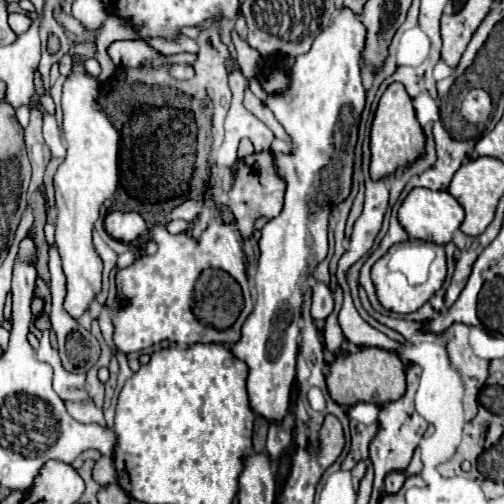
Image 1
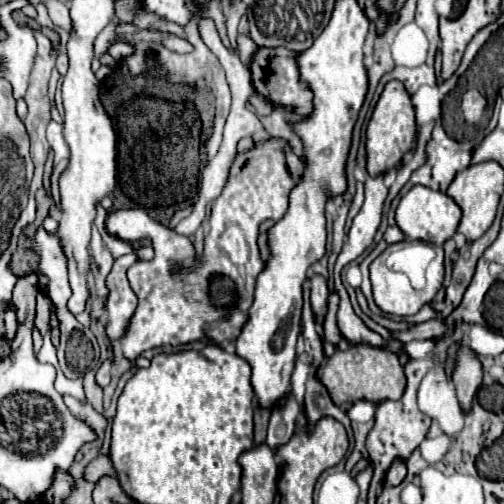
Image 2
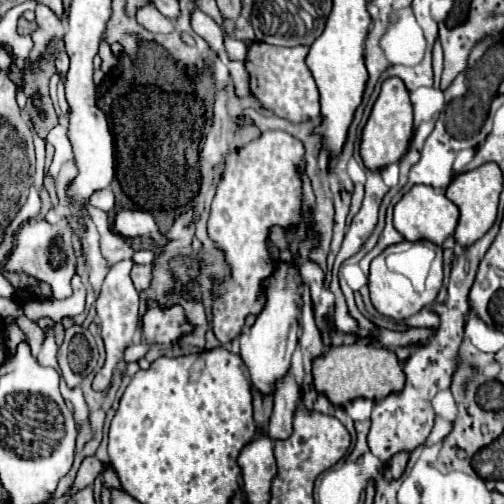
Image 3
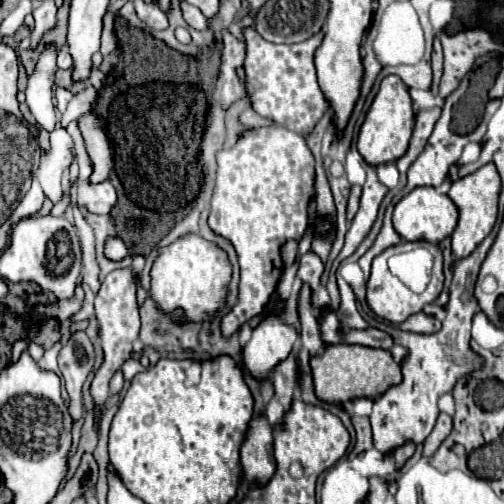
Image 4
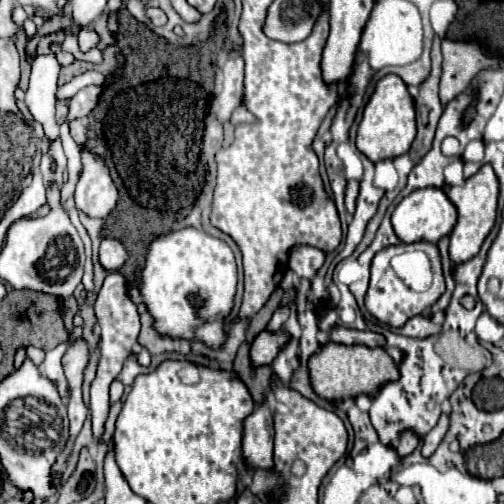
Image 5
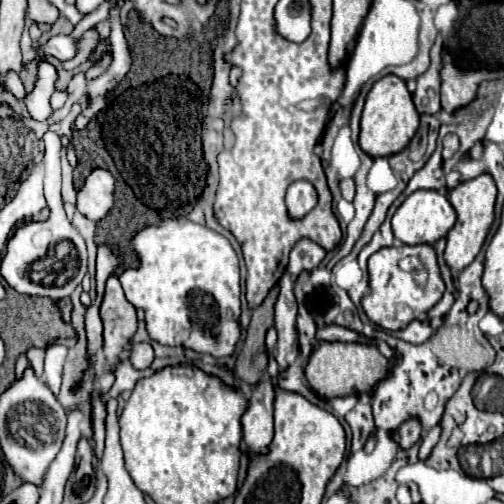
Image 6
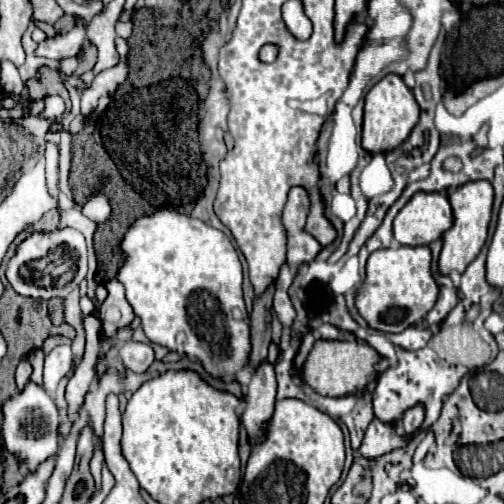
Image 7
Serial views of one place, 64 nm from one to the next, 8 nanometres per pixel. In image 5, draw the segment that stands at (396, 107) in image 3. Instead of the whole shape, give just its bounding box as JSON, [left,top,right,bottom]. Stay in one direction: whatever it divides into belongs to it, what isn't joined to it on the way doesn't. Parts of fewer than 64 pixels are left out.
[356,74,416,162]

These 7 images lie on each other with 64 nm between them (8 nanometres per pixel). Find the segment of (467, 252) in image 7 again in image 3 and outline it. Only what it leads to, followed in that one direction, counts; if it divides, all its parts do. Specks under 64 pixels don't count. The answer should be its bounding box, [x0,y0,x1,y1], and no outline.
[446,162,502,250]

